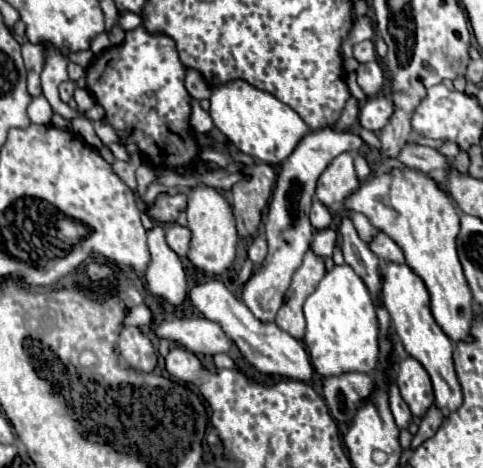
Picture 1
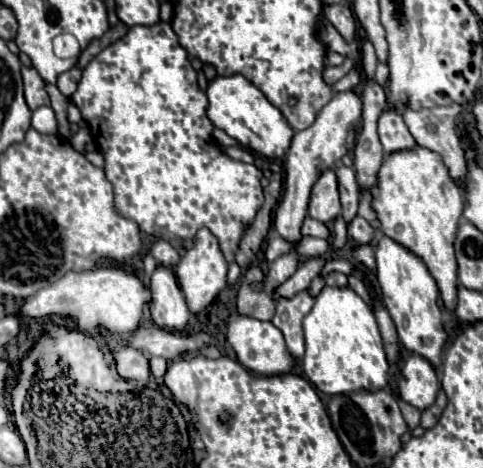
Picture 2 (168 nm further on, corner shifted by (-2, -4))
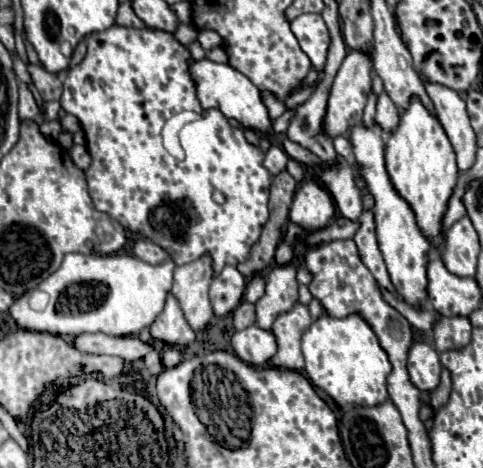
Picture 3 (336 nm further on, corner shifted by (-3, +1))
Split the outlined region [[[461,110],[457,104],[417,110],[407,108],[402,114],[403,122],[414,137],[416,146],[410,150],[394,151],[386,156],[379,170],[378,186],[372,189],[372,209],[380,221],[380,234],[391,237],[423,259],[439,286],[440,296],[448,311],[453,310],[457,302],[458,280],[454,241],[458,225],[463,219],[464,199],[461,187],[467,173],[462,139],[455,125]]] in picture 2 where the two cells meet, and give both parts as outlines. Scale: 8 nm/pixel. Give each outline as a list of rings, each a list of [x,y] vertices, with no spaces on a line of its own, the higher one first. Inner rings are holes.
[[[453,104],[448,107],[437,106],[417,110],[407,108],[406,112],[402,114],[403,122],[405,122],[407,129],[409,129],[409,132],[414,137],[416,144],[439,153],[439,156],[442,157],[449,169],[449,174],[460,187],[463,186],[465,174],[467,173],[462,139],[459,133],[457,133],[457,127],[455,125],[455,121],[461,110],[462,108],[459,105]]]
[[[420,147],[394,151],[386,156],[378,174],[378,186],[372,189],[372,209],[380,221],[380,234],[419,255],[439,286],[448,311],[457,302],[457,260],[454,241],[464,209],[462,188],[449,174],[439,153]]]

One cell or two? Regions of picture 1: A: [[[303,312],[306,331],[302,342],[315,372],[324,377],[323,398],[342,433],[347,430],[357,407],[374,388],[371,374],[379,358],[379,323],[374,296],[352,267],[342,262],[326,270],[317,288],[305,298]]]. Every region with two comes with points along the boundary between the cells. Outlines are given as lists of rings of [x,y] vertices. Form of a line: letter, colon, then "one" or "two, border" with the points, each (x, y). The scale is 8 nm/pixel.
A: two, border (370, 375), (366, 372), (347, 371), (324, 378)

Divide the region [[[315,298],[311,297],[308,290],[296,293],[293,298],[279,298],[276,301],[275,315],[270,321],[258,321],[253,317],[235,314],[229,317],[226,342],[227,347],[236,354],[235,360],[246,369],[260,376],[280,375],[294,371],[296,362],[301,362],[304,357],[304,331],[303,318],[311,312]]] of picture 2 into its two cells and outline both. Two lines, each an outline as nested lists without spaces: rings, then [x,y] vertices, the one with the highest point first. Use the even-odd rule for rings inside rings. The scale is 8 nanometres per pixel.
[[[308,290],[296,293],[293,298],[279,298],[276,301],[275,315],[271,323],[283,333],[287,351],[295,362],[301,362],[304,357],[303,318],[311,312],[315,298]]]
[[[235,314],[229,317],[226,330],[227,347],[236,354],[235,360],[246,369],[260,376],[280,375],[294,371],[295,360],[287,351],[283,333],[270,321],[258,321],[253,317]]]

